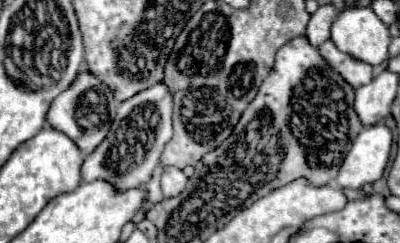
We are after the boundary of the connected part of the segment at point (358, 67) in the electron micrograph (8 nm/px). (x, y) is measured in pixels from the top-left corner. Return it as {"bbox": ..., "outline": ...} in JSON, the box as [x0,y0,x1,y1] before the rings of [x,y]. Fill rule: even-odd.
{"bbox":[319,40,373,88],"outline":[[[329,40],[325,44],[319,46],[321,56],[327,60],[327,64],[339,72],[339,76],[343,76],[343,80],[347,80],[347,84],[351,84],[353,88],[359,88],[363,84],[369,84],[373,74],[371,74],[371,66],[365,62],[359,62],[355,58],[351,58],[349,54],[343,54],[335,48],[335,44]]]}

